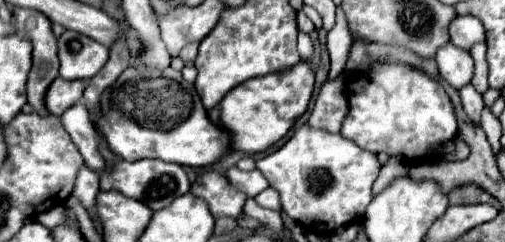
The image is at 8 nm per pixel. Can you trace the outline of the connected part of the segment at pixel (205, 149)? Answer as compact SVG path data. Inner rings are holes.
M134 68L122 72L114 86L102 92L96 130L108 148L126 162L158 158L180 166L204 168L218 162L228 148L228 136L208 120L194 84L188 84L174 68Z

